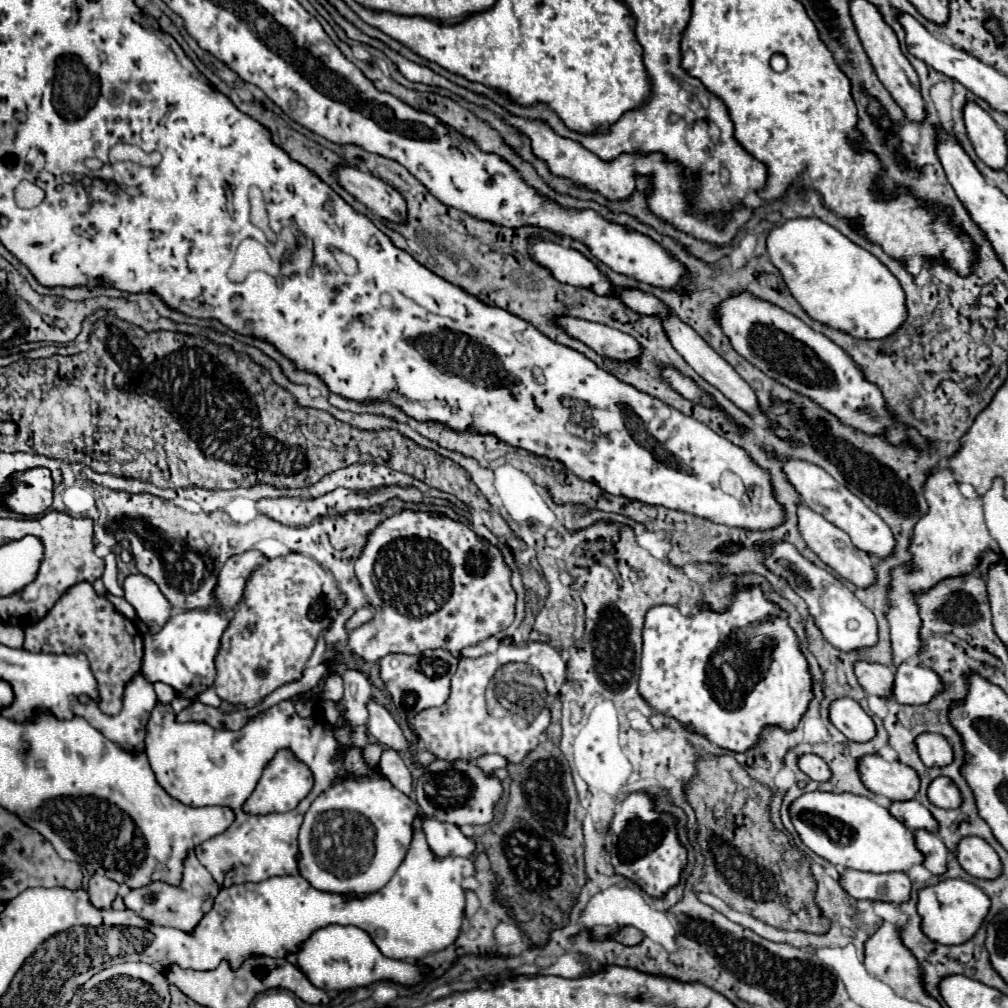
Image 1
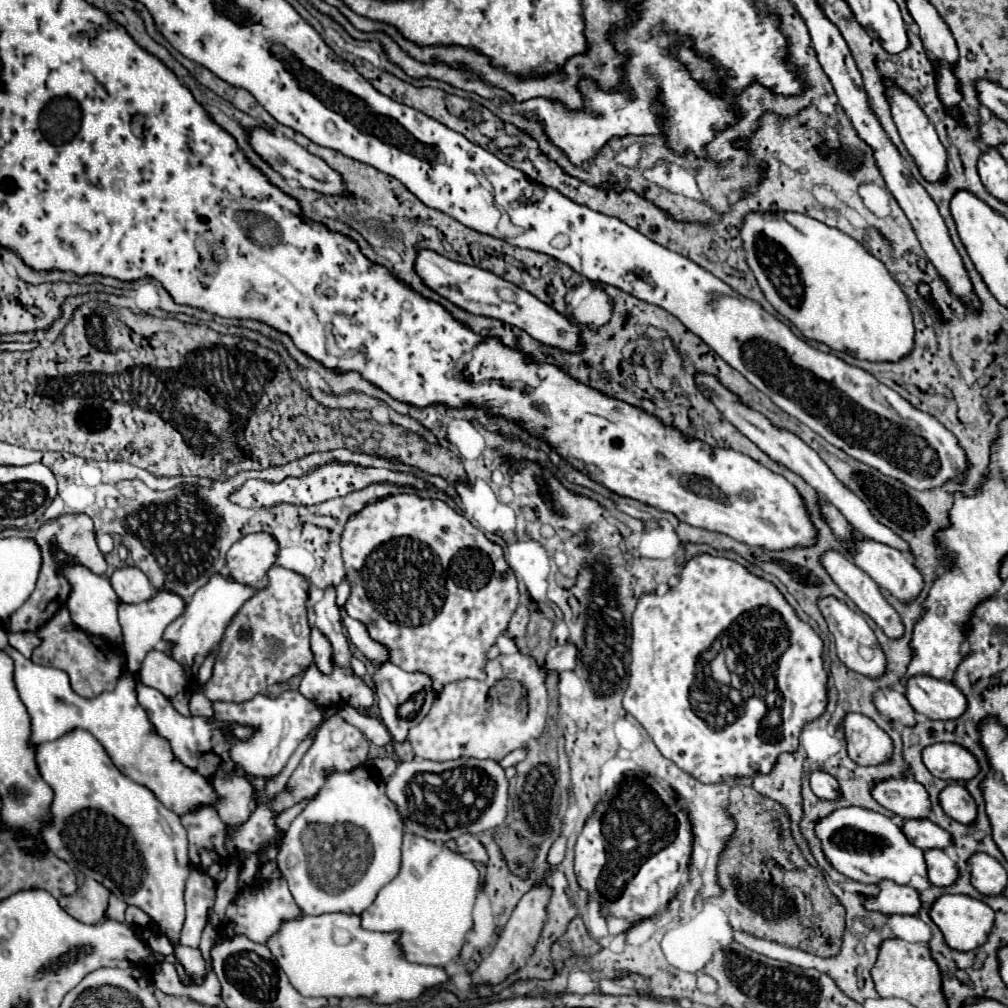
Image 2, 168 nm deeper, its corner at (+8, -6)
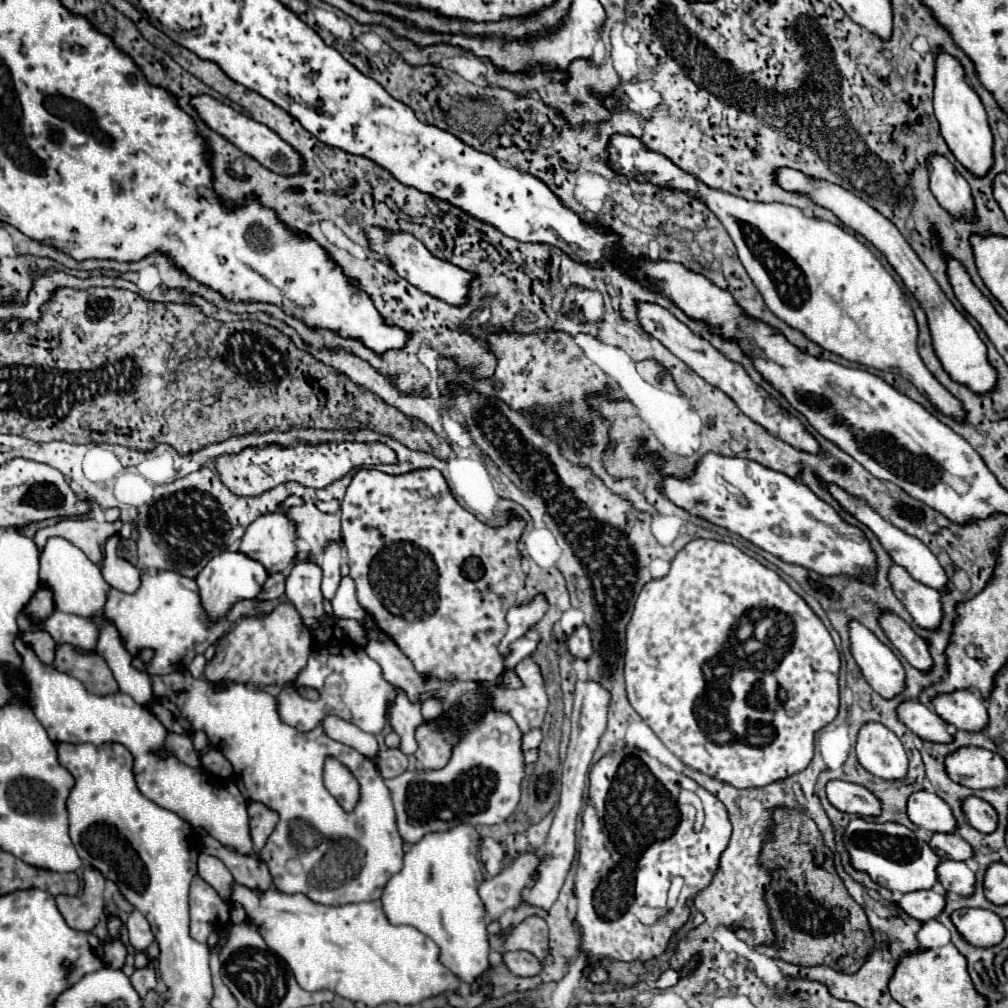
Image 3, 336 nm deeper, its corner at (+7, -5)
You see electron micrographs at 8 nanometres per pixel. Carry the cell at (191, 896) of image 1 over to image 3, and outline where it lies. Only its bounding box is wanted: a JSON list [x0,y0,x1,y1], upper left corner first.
[191,875,229,943]

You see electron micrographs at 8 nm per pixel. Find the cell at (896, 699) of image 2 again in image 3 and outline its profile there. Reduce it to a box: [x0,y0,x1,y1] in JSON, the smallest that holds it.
[897,701,953,743]

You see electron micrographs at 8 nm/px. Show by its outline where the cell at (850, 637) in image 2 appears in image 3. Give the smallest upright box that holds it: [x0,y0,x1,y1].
[849,621,905,697]

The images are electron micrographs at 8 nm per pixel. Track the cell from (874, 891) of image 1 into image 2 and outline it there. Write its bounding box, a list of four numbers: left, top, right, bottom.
[864,882,920,914]

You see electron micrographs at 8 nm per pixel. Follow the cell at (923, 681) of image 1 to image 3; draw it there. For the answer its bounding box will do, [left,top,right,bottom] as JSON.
[931,689,987,731]

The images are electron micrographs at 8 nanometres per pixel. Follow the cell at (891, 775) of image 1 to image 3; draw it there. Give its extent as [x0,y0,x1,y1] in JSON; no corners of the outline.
[907,791,955,833]

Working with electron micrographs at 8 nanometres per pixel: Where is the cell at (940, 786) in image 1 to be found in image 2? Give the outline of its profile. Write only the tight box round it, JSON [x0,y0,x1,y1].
[940,784,978,826]

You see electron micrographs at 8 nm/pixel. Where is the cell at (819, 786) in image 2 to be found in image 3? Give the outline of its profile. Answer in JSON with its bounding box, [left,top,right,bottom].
[825,779,881,817]

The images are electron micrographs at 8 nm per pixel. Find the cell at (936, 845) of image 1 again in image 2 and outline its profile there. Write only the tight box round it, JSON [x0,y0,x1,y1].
[926,850,960,886]

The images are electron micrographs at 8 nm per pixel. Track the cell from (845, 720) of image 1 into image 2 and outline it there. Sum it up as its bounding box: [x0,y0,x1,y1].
[844,714,892,766]

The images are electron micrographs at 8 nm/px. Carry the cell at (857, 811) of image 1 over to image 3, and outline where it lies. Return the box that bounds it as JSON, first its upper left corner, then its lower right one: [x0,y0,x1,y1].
[843,817,939,893]

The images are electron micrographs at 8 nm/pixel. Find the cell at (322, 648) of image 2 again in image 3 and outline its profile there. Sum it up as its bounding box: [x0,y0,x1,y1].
[287,561,325,629]

